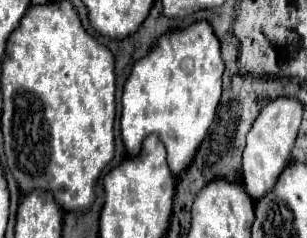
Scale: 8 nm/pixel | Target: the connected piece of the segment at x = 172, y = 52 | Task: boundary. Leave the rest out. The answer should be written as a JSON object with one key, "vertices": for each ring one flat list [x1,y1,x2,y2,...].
{"vertices":[[205,20,159,36,151,52,135,62,123,88,121,136,127,152,137,154,141,142,149,134,157,134,167,148,171,172,181,174,213,122,221,98,221,76,219,40]]}

